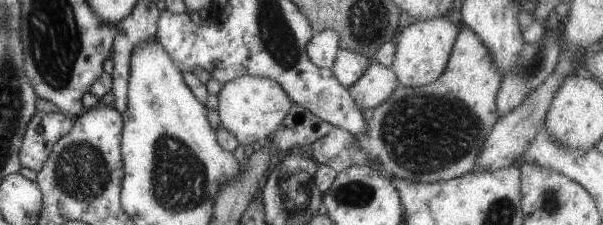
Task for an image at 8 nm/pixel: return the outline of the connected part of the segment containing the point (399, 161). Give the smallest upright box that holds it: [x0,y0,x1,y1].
[355,26,502,183]

